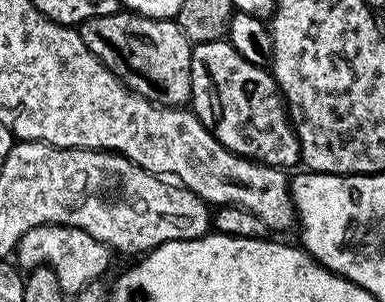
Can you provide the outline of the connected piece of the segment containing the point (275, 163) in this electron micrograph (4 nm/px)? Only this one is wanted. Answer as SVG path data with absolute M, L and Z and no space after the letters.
M229 39L193 45L190 77L189 103L194 115L229 152L283 170L299 163L298 136L290 123L278 83L267 69L240 58Z

